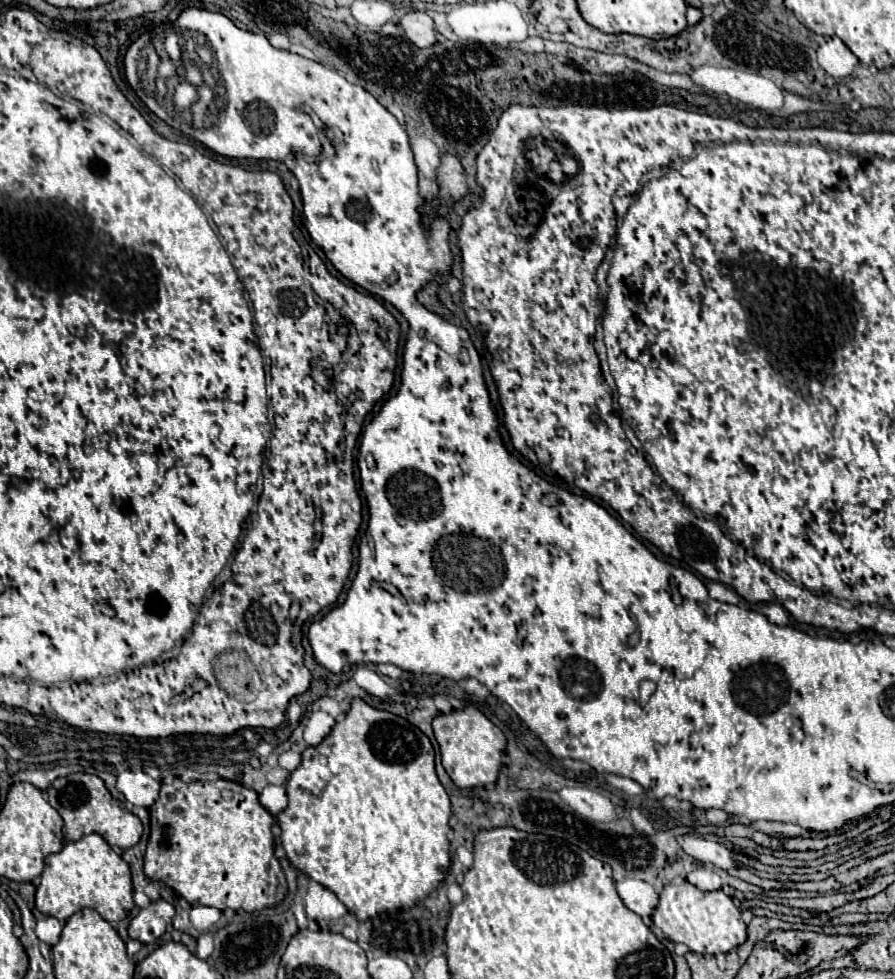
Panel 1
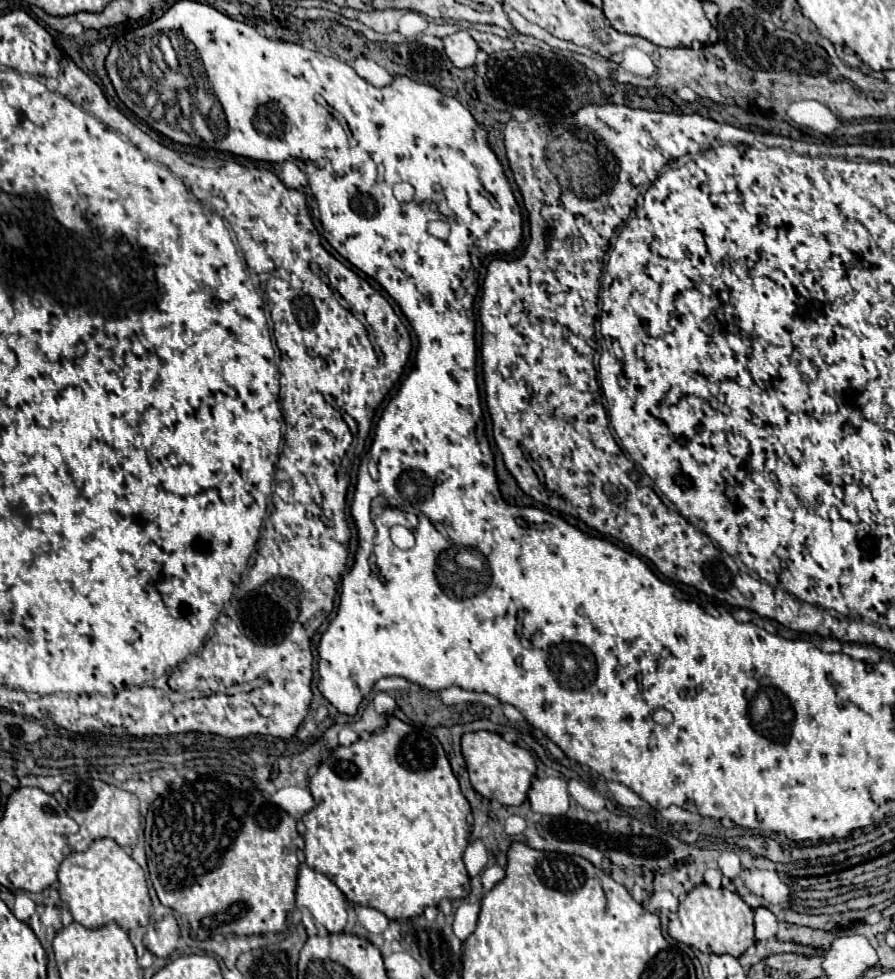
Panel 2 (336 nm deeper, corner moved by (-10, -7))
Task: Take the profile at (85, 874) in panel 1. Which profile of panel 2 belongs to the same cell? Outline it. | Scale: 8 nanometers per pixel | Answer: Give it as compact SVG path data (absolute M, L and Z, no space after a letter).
M96 839L86 851L70 853L58 869L60 899L70 909L74 921L84 927L102 927L110 921L118 923L124 931L144 927L150 919L152 901L142 867L114 841Z

